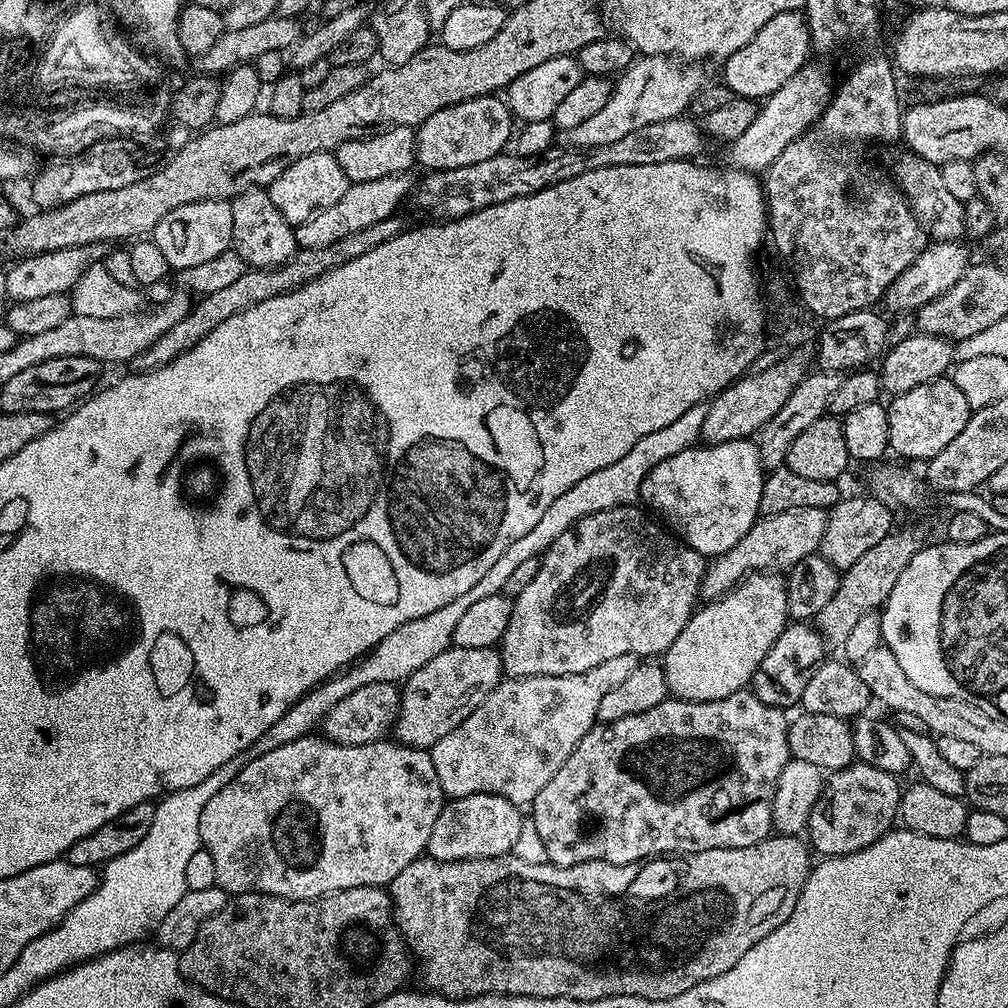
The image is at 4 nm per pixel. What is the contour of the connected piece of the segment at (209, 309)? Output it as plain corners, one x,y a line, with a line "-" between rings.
397,215
383,219
382,222
368,226
366,230
360,230
355,234
350,234
349,237
338,239
333,245
297,249
294,256
277,268
248,268
242,274
242,278
238,278
232,285
217,290
215,294
199,297
186,314
186,318
182,318
182,322
170,326
170,330
166,330
166,334
162,334
162,338
158,338
158,342
151,344
142,355
136,357
135,367
140,370
151,370
166,366
174,358
178,358
186,350
193,348
202,338
206,338
206,334
210,334
210,330
214,330
214,326
226,322
226,318
230,318
258,302
266,302
266,298
293,292
306,281
320,277
346,262
357,260
367,251
380,246
382,242
389,241
390,238
394,238
402,232
404,224
400,219
401,217

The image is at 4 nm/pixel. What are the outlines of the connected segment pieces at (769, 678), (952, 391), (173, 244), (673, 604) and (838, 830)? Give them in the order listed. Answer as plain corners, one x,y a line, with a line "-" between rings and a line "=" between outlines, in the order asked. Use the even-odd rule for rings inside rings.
789,623
788,627
782,630
782,634
778,634
778,642
770,646
766,658
762,658
758,670
752,675
750,691
766,706
785,710
797,707
810,678
814,678
814,670
818,670
818,666
826,659
824,651
824,638
811,623
=
950,378
926,382
922,386
914,386
914,390
906,390
901,396
891,397
887,410
890,422
889,449
908,460
921,462
932,460
944,450
961,433
974,411
966,402
962,390
958,390
=
199,200
178,206
158,222
150,236
162,250
169,269
198,266
232,248
232,205
226,200
=
643,507
611,508
610,510
598,510
594,514
583,516
581,520
574,522
574,526
570,526
570,530
566,530
566,534
554,538
552,545
542,553
538,574
535,574
522,594
518,594
512,600
510,626
506,626
506,634
500,639
498,645
500,661
504,667
503,675
508,678
515,678
518,676
582,674
594,666
602,666
602,662
607,662
609,658
618,658
621,654
630,654
641,658
659,657
672,645
674,638
678,638
678,634
682,634
682,626
686,626
686,622
696,611
698,597
700,596
700,583
704,577
705,567
705,557
699,556
689,544
685,544
683,540
673,535
667,527
657,523
=
853,762
827,777
820,800
808,819
806,840
821,857
854,854
893,831
900,810
901,781
878,766

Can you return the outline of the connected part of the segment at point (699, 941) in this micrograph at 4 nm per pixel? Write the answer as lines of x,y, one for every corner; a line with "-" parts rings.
773,834
754,846
715,848
714,850
685,852
683,854
665,854
659,858
649,858
638,864
607,864
599,860
598,862
582,862
578,866
558,866
557,864
550,863
530,865
529,862
524,862
513,854
495,856
494,858
474,858
473,860
434,860
431,858
421,858
410,862
410,866
406,866
406,870
402,870
402,874
398,874
398,878
392,880
390,885
392,918
396,921
396,926
400,930
400,937
408,945
409,953
414,957
415,963
416,960
420,963
420,976
424,979
423,987
441,996
451,996
453,998
467,998
469,996
529,996
530,998
542,998
543,1000
601,1000
602,998
610,998
611,996
637,996
638,998
646,998
647,1000
665,1000
666,998
674,998
675,996
684,996
686,990
690,990
710,978
718,978
718,974
726,974
726,970
730,970
730,966
734,966
738,962
738,958
742,958
742,954
746,954
746,950
750,950
758,942
762,942
762,938
766,938
766,934
778,930
778,926
782,926
782,922
786,922
786,918
790,918
790,914
798,902
798,894
802,894
802,886
806,882
809,872
814,867
814,859
812,860
811,855
813,856
813,853
810,851
809,845
800,836

